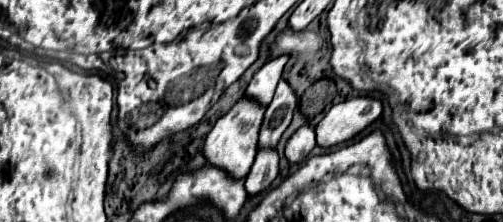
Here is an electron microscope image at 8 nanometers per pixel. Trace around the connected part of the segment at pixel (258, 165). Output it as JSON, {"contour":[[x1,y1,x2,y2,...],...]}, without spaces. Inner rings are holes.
{"contour":[[263,149,261,153,257,153,255,163,251,167,251,171,245,177,245,191,247,197,255,197,257,193,261,193,263,189,267,189,273,179,279,173,279,157,277,151,273,149]]}

